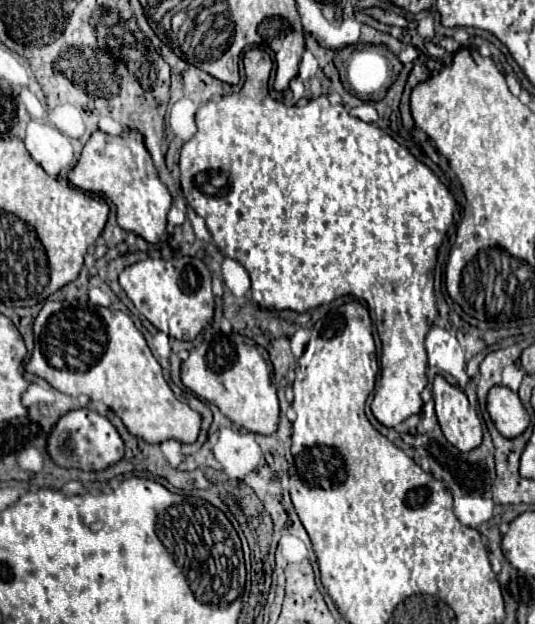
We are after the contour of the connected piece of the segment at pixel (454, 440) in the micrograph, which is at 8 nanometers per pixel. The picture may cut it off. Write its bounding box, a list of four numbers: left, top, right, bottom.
[432,375,483,451]

